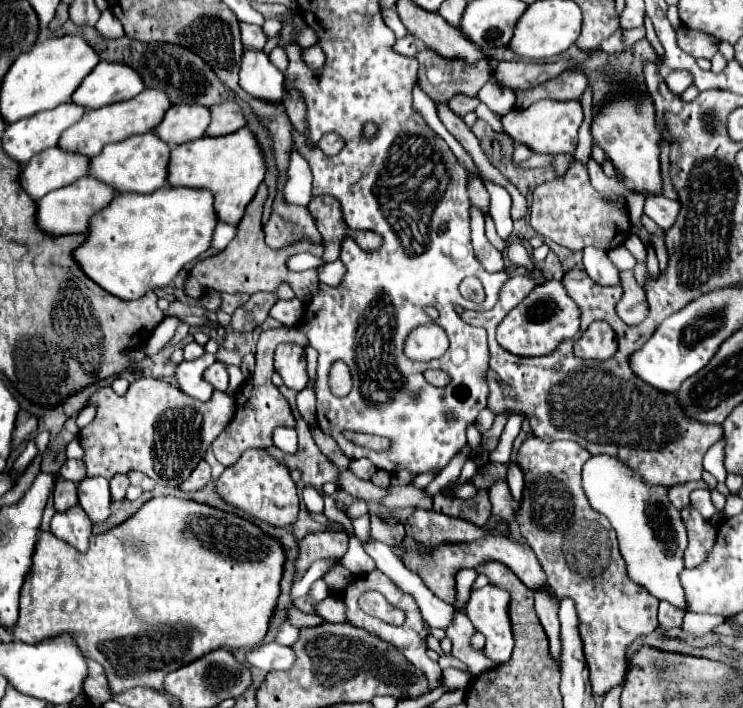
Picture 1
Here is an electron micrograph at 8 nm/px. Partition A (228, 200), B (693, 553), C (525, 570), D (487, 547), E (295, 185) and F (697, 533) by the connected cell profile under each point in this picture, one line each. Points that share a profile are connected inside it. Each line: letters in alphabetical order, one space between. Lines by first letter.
A
B F
C D
E

